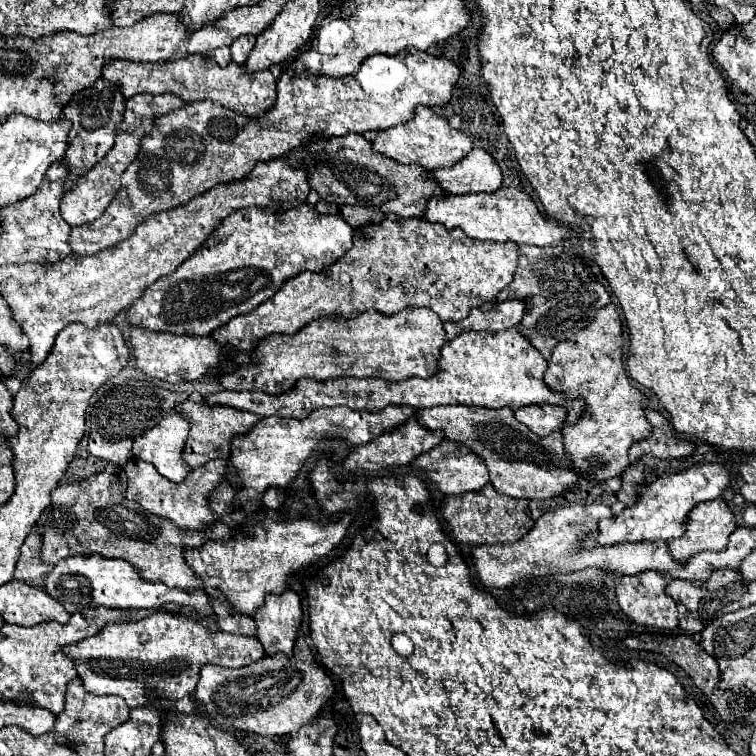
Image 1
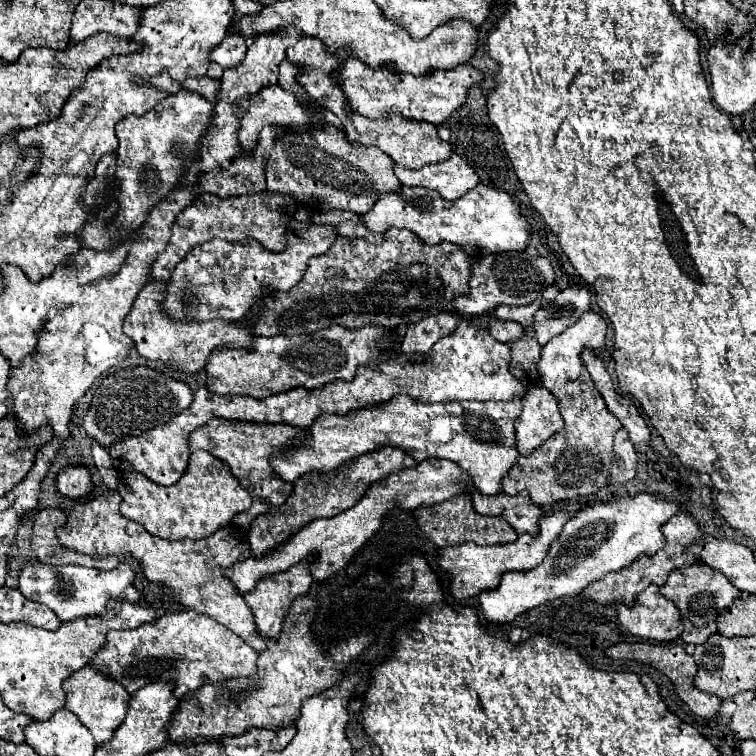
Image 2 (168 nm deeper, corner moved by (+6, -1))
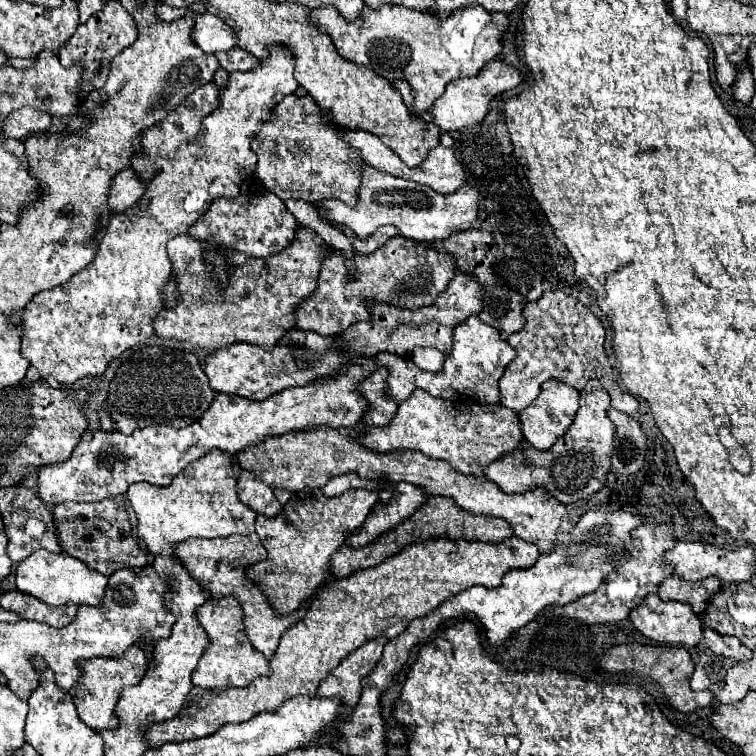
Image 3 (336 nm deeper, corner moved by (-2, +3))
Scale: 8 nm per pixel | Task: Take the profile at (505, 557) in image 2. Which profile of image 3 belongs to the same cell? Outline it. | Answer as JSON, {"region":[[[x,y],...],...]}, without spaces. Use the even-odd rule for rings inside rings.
{"region":[[[508,537],[500,543],[484,543],[484,541],[468,541],[465,539],[434,539],[434,541],[424,541],[424,543],[412,543],[406,545],[400,553],[384,559],[380,565],[364,569],[364,571],[356,571],[354,575],[346,577],[346,579],[336,579],[332,583],[322,585],[322,589],[314,595],[312,599],[312,607],[308,609],[304,621],[292,625],[290,629],[286,629],[286,633],[280,639],[278,651],[276,655],[270,659],[270,667],[272,667],[272,677],[260,677],[256,681],[252,681],[248,687],[232,687],[232,689],[224,689],[224,691],[216,691],[216,689],[200,689],[194,687],[190,691],[190,695],[184,701],[182,711],[178,713],[176,719],[168,719],[162,723],[156,723],[152,727],[148,727],[148,745],[152,749],[164,745],[164,743],[182,743],[182,741],[190,741],[190,739],[200,739],[206,735],[212,735],[214,731],[218,731],[222,725],[236,721],[248,721],[258,713],[264,711],[276,711],[284,701],[296,697],[296,695],[308,695],[308,697],[316,697],[318,685],[320,681],[326,679],[326,675],[338,667],[338,663],[352,653],[354,649],[358,649],[360,645],[364,645],[366,641],[384,635],[388,639],[400,635],[406,625],[416,619],[416,617],[424,617],[430,611],[438,609],[448,597],[474,587],[474,585],[482,585],[482,587],[498,587],[502,577],[518,567],[532,567],[538,559],[538,547],[532,543],[526,543],[518,537]]]}

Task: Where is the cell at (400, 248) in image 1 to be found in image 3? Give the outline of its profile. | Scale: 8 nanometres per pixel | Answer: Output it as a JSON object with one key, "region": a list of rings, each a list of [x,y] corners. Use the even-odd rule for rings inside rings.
{"region":[[[402,235],[390,239],[374,255],[354,253],[354,259],[360,275],[356,277],[356,281],[348,283],[344,257],[340,251],[332,251],[332,255],[322,265],[316,293],[304,299],[296,311],[298,329],[310,329],[318,335],[338,335],[348,325],[370,319],[364,299],[384,301],[400,309],[418,309],[432,305],[438,293],[442,293],[456,275],[456,261],[452,255],[442,255],[436,249],[426,247],[424,243],[404,239]]]}

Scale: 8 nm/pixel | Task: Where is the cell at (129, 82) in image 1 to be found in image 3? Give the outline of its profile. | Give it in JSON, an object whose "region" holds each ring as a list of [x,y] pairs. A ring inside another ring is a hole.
{"region":[[[286,95],[282,103],[278,103],[272,109],[270,119],[262,125],[262,131],[252,141],[252,151],[258,157],[256,163],[256,175],[262,181],[262,185],[278,195],[282,201],[286,199],[302,199],[306,203],[320,203],[324,199],[340,199],[348,203],[350,207],[358,201],[358,187],[360,187],[360,171],[364,161],[360,159],[358,151],[354,151],[340,133],[336,135],[336,129],[328,127],[328,117],[318,109],[318,105],[306,95]]]}

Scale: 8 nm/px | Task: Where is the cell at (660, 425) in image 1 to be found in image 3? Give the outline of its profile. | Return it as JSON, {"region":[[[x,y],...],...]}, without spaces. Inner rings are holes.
{"region":[[[546,291],[538,301],[526,303],[524,317],[526,327],[508,339],[510,347],[516,351],[516,357],[508,363],[498,381],[500,405],[512,411],[522,411],[536,399],[540,385],[552,377],[576,389],[584,389],[590,379],[598,379],[608,391],[614,409],[638,417],[636,397],[618,387],[608,355],[604,353],[604,327],[586,305],[562,291]]]}

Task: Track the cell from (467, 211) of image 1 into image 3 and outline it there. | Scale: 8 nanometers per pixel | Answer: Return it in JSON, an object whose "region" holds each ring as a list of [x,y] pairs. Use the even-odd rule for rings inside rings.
{"region":[[[364,165],[356,207],[348,207],[338,199],[328,199],[320,205],[314,205],[314,209],[324,221],[342,225],[360,239],[368,239],[382,225],[394,225],[402,237],[430,243],[434,239],[446,239],[450,233],[466,231],[468,227],[480,227],[476,219],[480,201],[482,195],[468,185],[460,187],[460,191],[454,191],[450,195],[440,195],[420,183],[412,183]]]}

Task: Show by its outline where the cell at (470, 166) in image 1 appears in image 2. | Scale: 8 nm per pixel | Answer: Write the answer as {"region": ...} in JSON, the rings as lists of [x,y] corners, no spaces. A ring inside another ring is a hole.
{"region":[[[456,153],[442,163],[426,165],[416,171],[394,165],[394,173],[402,185],[434,189],[448,201],[466,195],[472,187],[478,187],[482,183],[476,169],[462,155]]]}

